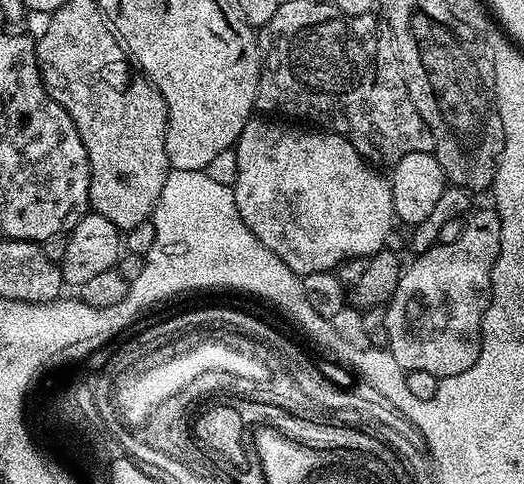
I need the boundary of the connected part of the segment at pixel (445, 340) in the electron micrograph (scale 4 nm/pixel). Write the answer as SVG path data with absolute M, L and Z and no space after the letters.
M486 206L482 212L474 211L471 219L466 223L465 229L461 232L455 242L450 244L436 243L426 252L420 253L416 257L417 261L413 265L406 267L399 278L399 286L395 290L395 294L387 302L387 342L388 350L395 358L395 362L399 362L399 366L404 368L406 372L414 372L415 370L427 370L427 374L435 374L439 378L446 376L454 376L455 374L463 374L463 370L471 370L471 366L475 366L475 362L481 353L481 320L485 317L485 311L489 308L489 300L493 296L493 267L497 261L497 255L501 249L501 219L499 214L492 207Z

